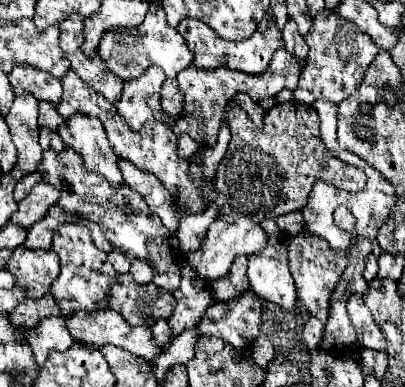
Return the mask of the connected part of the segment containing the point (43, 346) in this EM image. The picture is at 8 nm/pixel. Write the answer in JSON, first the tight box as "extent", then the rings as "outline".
{"extent":[28,317,76,365],"outline":[[[46,317],[32,329],[28,343],[34,351],[36,363],[42,365],[50,351],[66,351],[68,347],[76,345],[76,339],[72,339],[62,317]]]}

